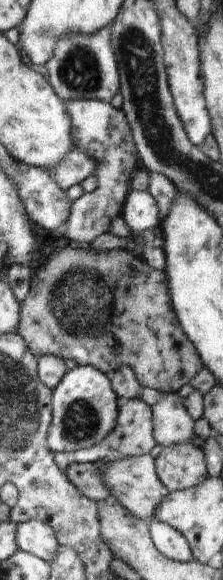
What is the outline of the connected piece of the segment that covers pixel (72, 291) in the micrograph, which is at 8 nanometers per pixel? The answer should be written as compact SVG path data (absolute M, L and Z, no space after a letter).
M65 247L53 251L32 273L29 294L20 302L17 333L37 359L45 355L75 359L79 364L98 368L105 375L115 372L119 366L127 366L141 387L165 393L177 393L204 368L203 360L177 320L166 272L152 268L142 256L130 252L129 247L111 251Z

